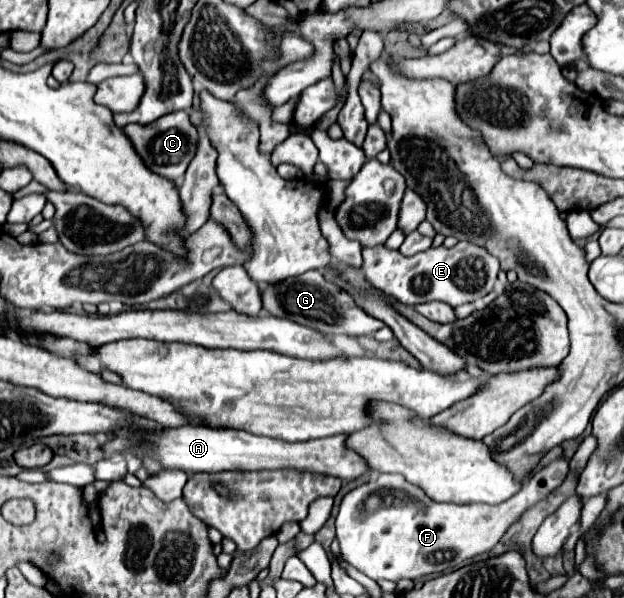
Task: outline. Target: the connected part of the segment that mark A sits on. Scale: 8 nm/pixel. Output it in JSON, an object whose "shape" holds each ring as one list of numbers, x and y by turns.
{"shape":[[185,424,179,428,169,428,161,436,143,436,143,440,153,440,161,444,161,460,167,468,185,468,189,472,263,472,263,470,297,470,315,472,325,476,335,476,341,480,357,480,369,472,367,460,347,446,347,434,337,434,307,442,285,442,263,436,253,436,241,430,227,428,205,428]]}

